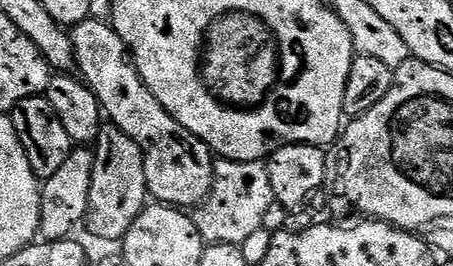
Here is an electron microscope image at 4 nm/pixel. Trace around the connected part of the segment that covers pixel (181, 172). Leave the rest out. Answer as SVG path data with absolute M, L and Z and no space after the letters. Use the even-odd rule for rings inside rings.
M93 16L86 19L82 24L71 27L70 33L74 44L76 70L79 77L90 87L96 99L100 102L103 117L111 125L122 128L122 132L126 132L126 136L130 136L130 140L134 140L134 144L138 144L138 148L142 152L149 195L157 203L166 206L198 207L200 203L207 200L215 182L217 159L214 157L212 149L202 140L198 140L198 136L194 136L194 132L182 128L182 124L178 124L178 120L174 120L174 116L170 116L170 112L166 112L166 108L156 99L154 92L150 92L150 88L142 80L139 72L136 71L135 61L129 57L128 45L124 43L122 36L118 36L118 32L112 27L111 21L104 19L103 22L99 16Z

